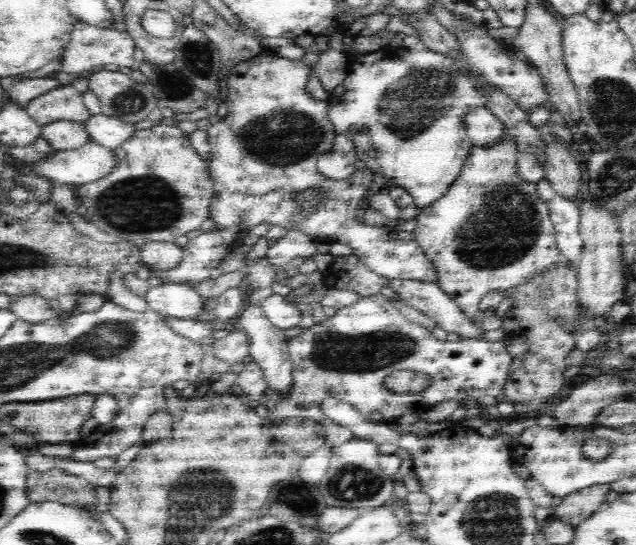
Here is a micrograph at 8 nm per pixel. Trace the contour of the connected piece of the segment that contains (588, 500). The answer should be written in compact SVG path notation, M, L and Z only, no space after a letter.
M595 483L563 497L562 503L555 507L552 517L577 526L588 519L606 502L606 495L612 491L610 483Z

